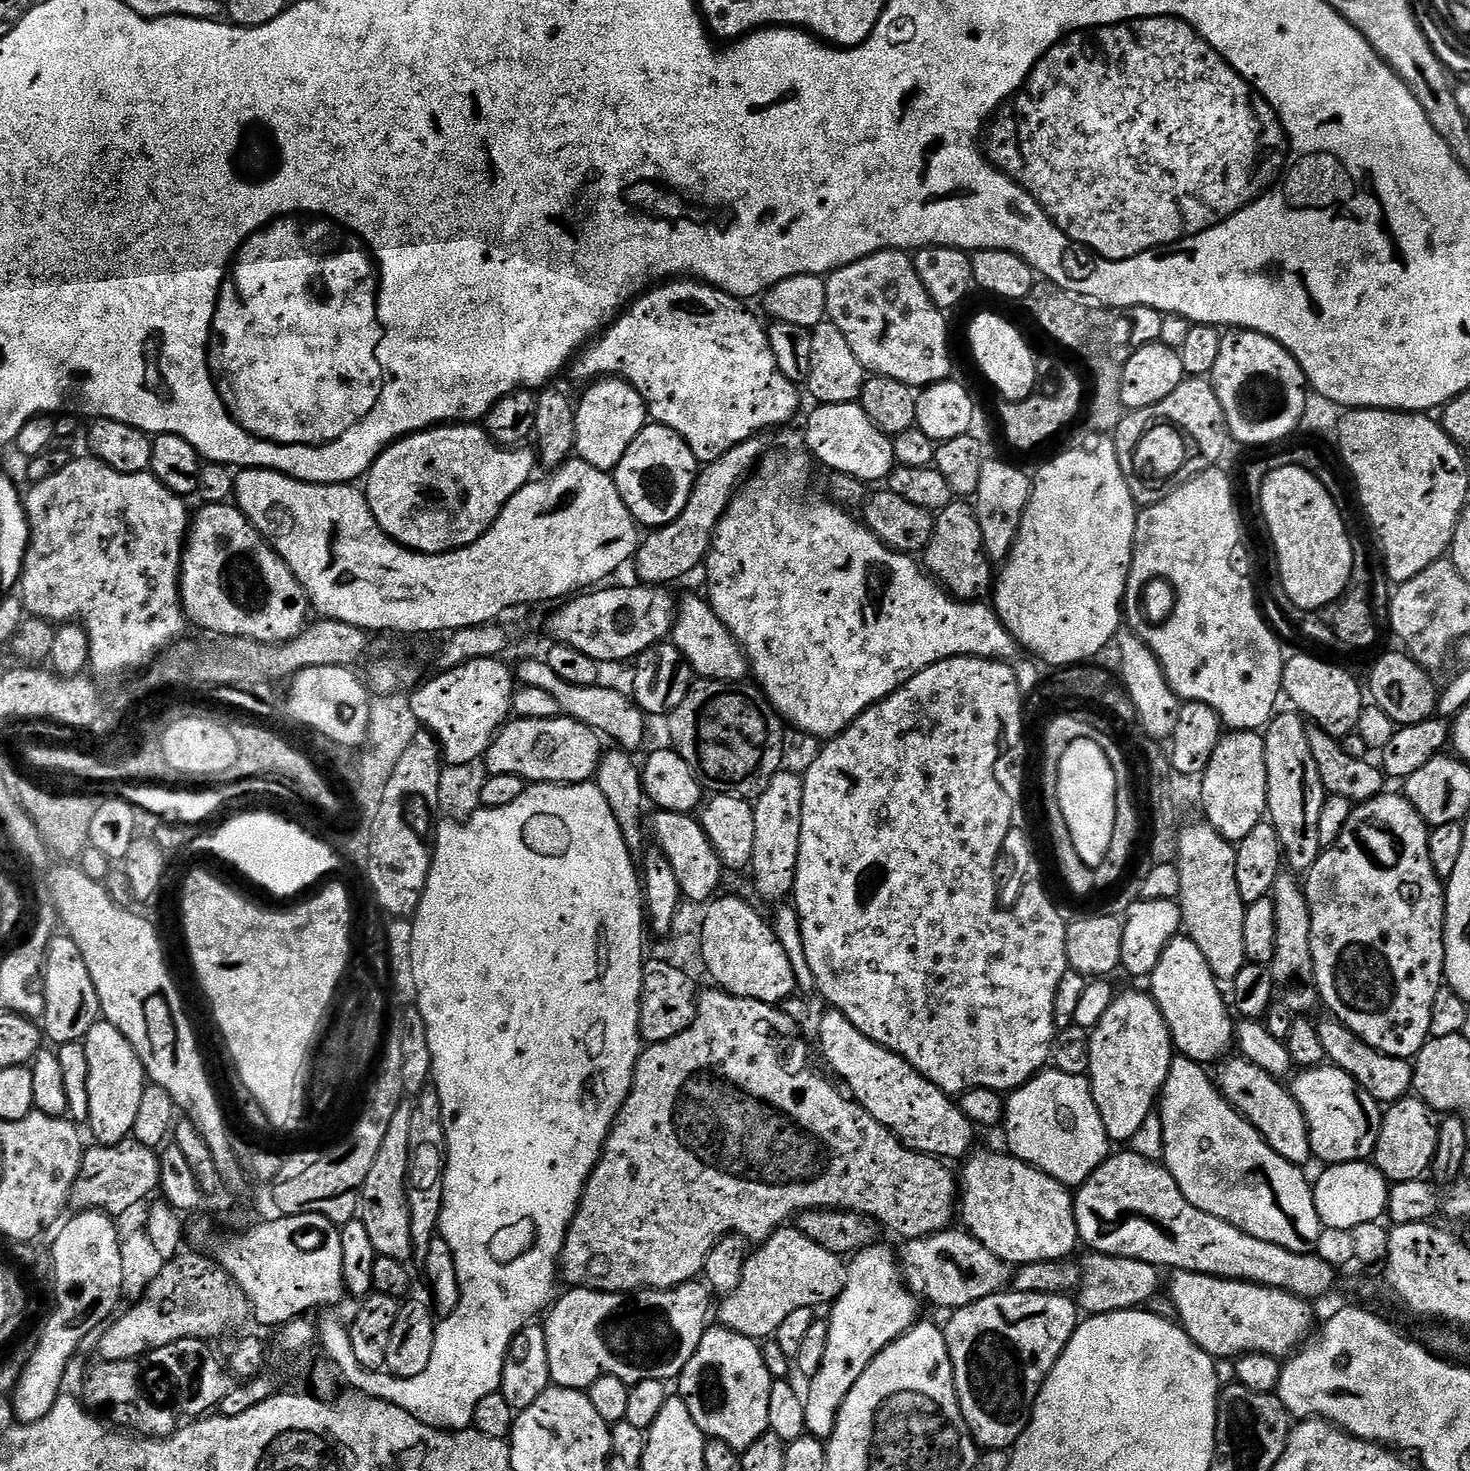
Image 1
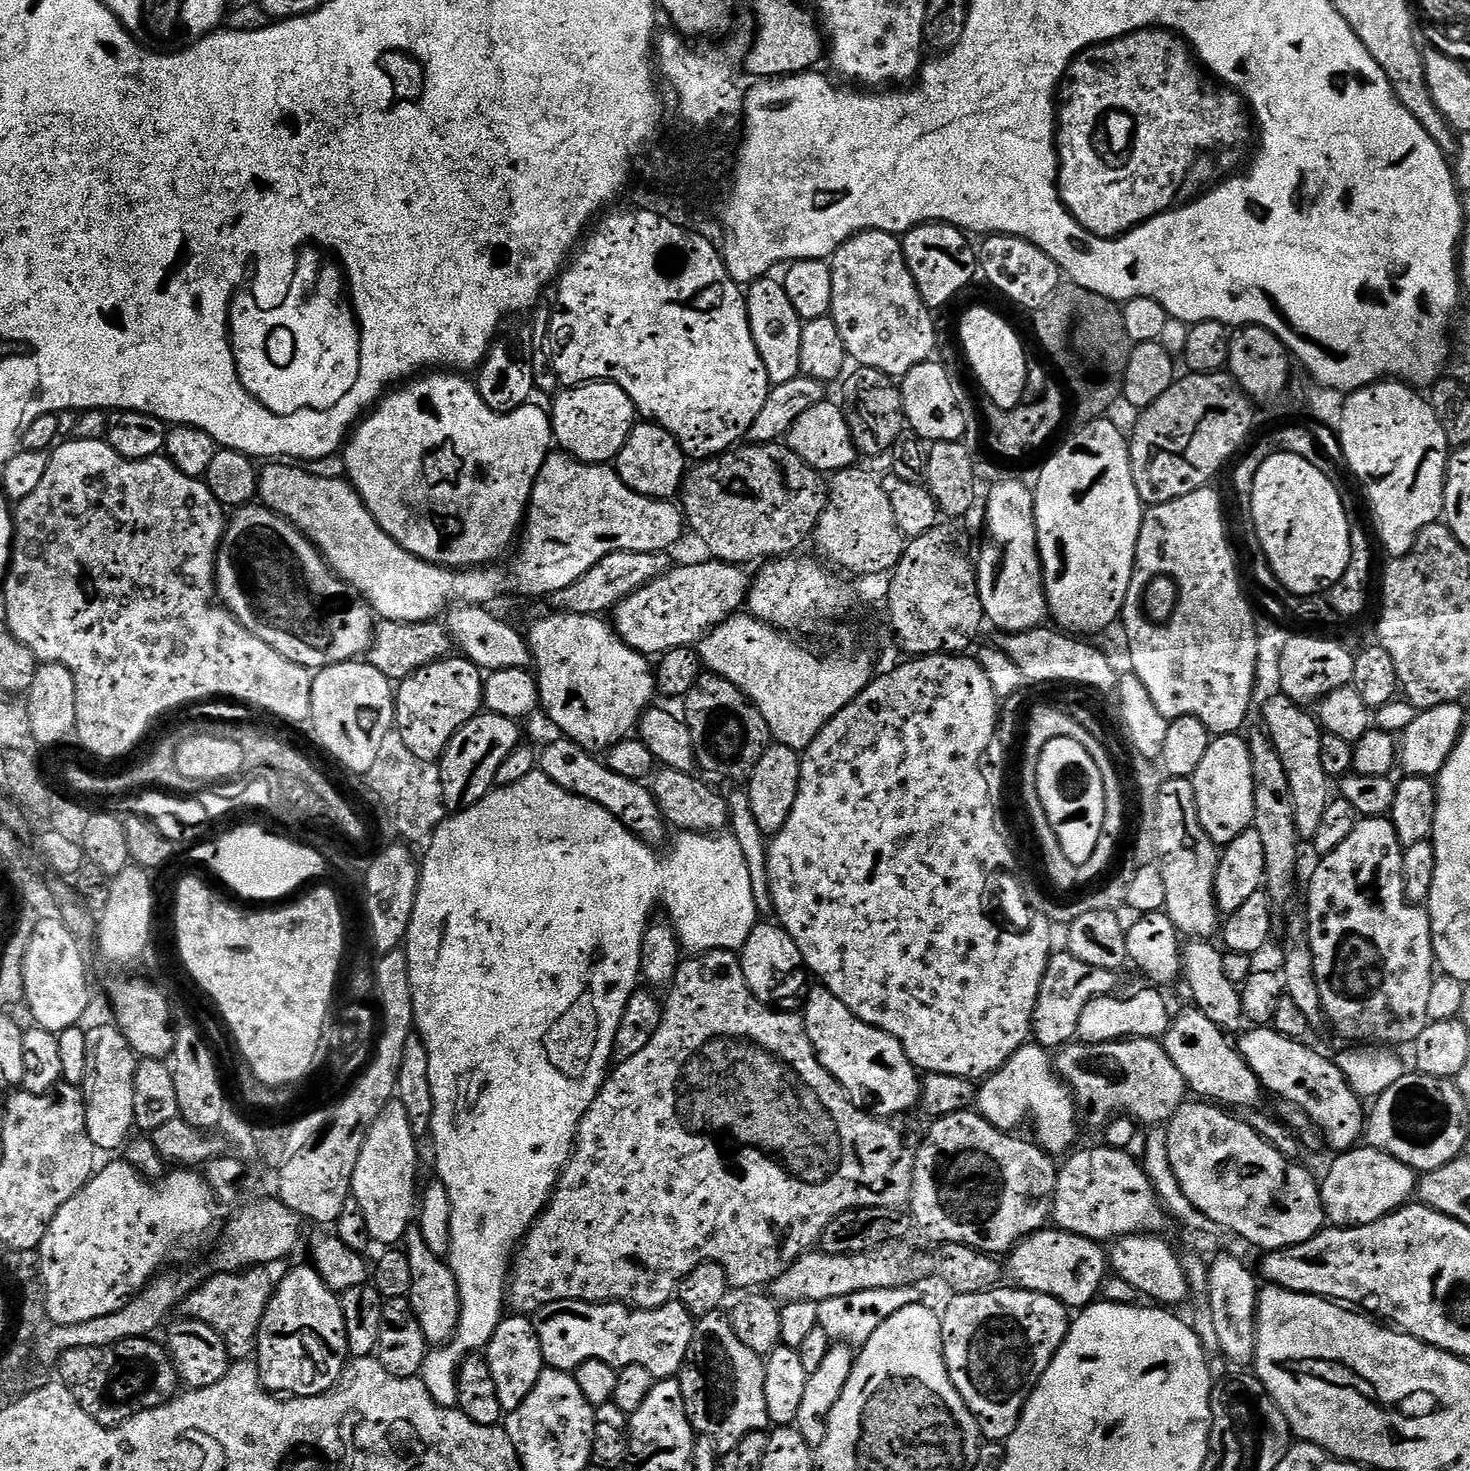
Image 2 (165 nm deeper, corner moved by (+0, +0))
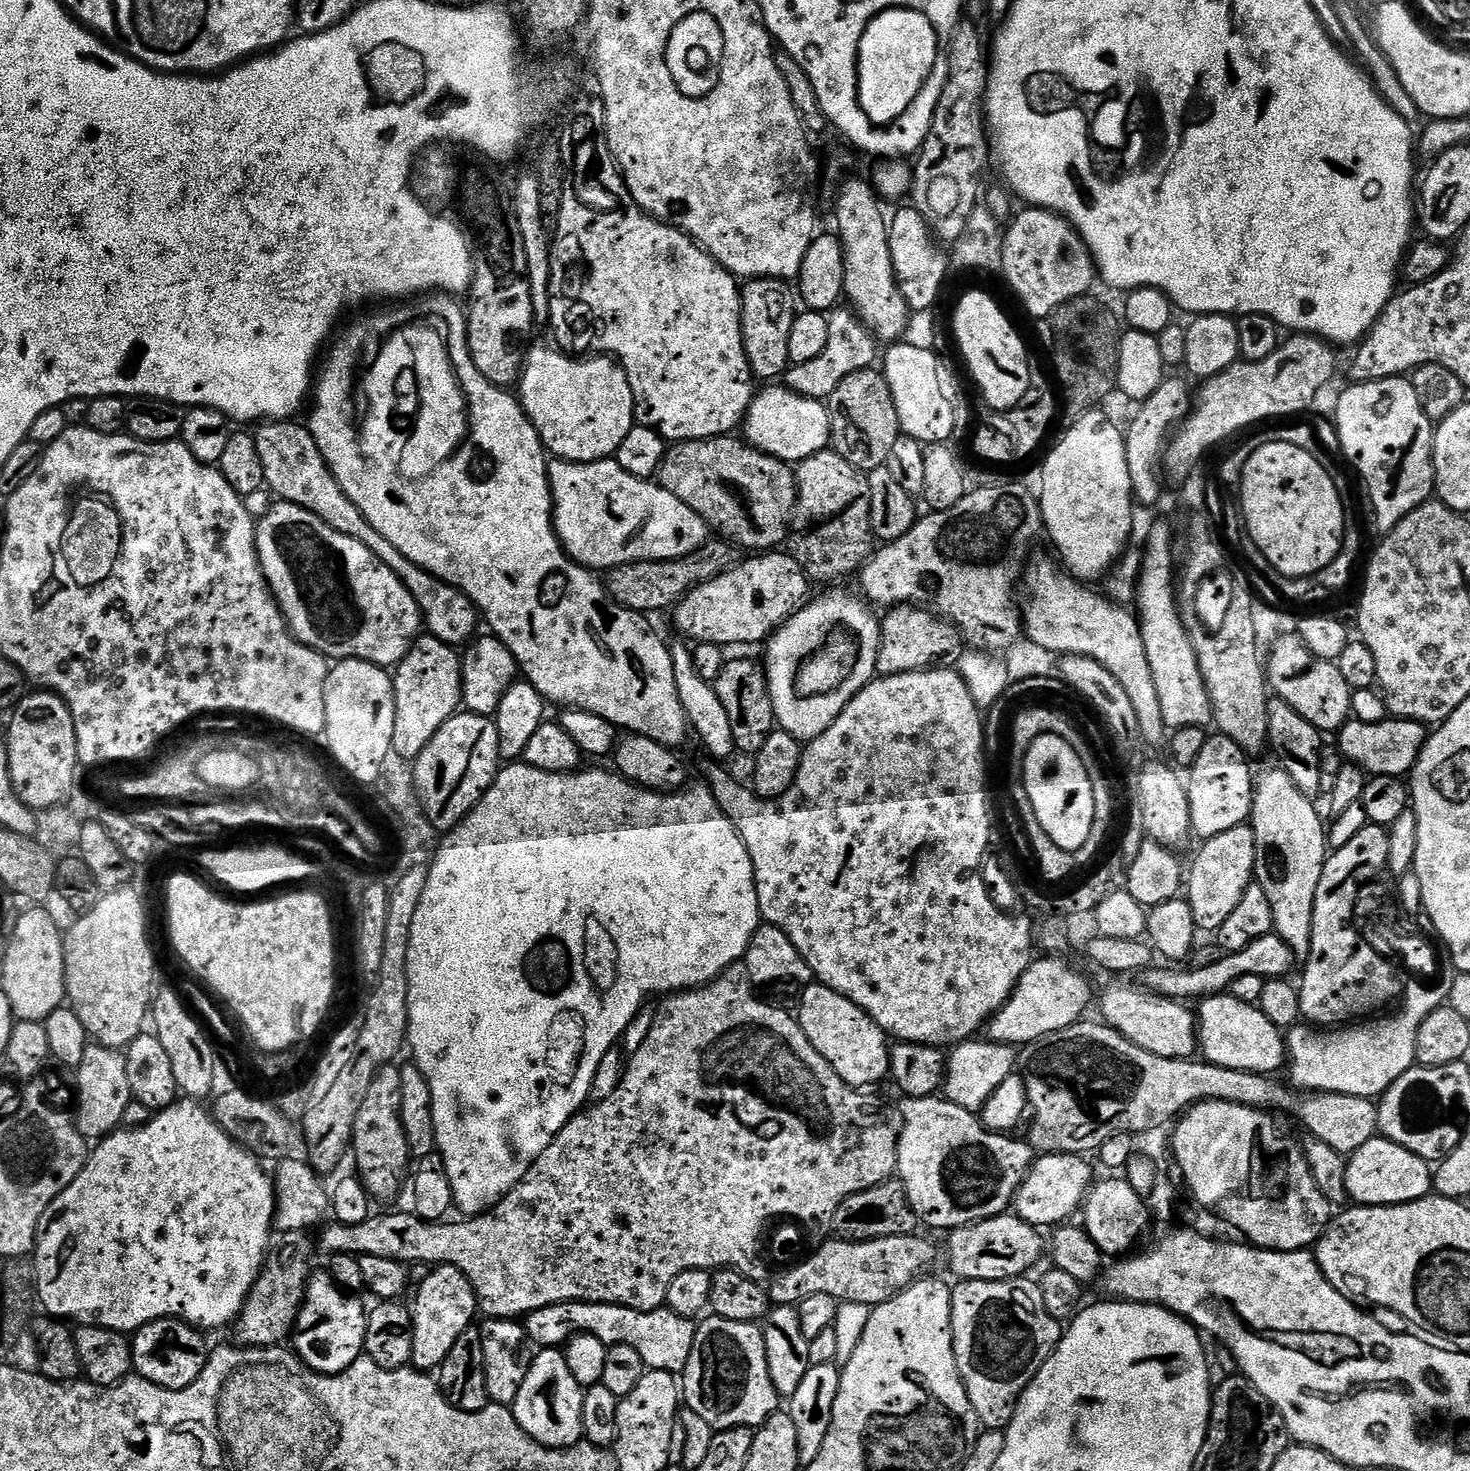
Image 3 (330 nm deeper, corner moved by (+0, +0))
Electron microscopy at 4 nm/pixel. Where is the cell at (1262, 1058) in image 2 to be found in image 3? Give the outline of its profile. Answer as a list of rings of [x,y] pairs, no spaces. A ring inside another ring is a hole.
[[[1221,994],[1199,1001],[1198,1008],[1200,1008],[1200,1016],[1198,1012],[1198,1048],[1207,1063],[1226,1066],[1230,1070],[1246,1070],[1265,1074],[1279,1073],[1279,1068],[1281,1071],[1285,1067],[1285,1037],[1282,1035],[1281,1029],[1276,1028],[1274,1022],[1270,1022],[1270,1018],[1266,1018],[1256,1004],[1238,1002],[1238,998],[1234,998],[1230,994]]]

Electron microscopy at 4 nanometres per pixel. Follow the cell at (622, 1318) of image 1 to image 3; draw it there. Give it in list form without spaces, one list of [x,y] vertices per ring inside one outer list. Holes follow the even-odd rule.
[[[555,1304],[546,1306],[542,1310],[534,1310],[526,1318],[528,1339],[533,1345],[540,1348],[560,1348],[567,1345],[568,1341],[577,1334],[593,1336],[606,1345],[621,1344],[622,1346],[634,1346],[638,1355],[642,1358],[645,1369],[662,1370],[673,1374],[683,1373],[686,1362],[690,1362],[690,1350],[694,1346],[697,1321],[678,1318],[678,1314],[671,1312],[667,1306],[655,1308],[652,1312],[639,1312],[633,1308],[627,1308],[621,1304]]]

